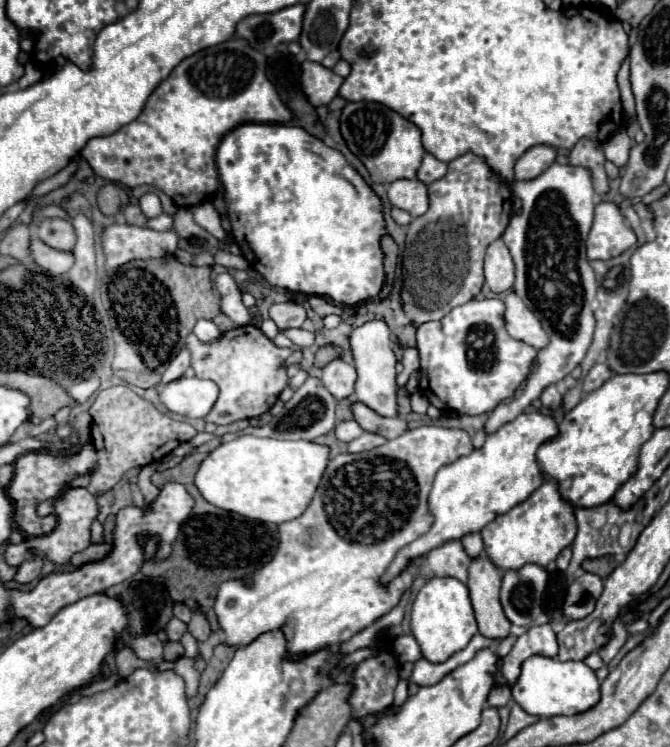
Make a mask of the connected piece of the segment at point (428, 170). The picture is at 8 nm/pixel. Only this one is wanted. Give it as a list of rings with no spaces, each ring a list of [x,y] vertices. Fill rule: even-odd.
[[[426,153],[424,159],[422,159],[422,165],[420,165],[416,177],[418,177],[422,183],[430,185],[432,181],[440,179],[444,173],[446,173],[446,163],[442,163],[442,161],[438,161],[434,155]]]

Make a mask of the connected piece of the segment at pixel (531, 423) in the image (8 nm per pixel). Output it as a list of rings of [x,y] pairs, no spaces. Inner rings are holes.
[[[540,411],[520,413],[514,421],[502,425],[494,435],[488,435],[482,449],[474,449],[470,455],[460,457],[456,463],[442,467],[434,479],[434,487],[428,499],[430,513],[434,515],[430,531],[398,553],[382,581],[386,583],[396,577],[410,559],[426,555],[434,547],[440,547],[444,541],[460,539],[470,531],[480,531],[486,523],[496,519],[496,515],[502,515],[528,499],[528,495],[544,483],[544,473],[538,465],[536,451],[542,443],[556,435],[558,423],[552,415],[544,415]]]

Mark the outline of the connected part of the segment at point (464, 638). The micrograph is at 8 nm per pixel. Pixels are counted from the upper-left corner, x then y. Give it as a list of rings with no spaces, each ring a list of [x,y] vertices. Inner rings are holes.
[[[434,577],[420,589],[412,605],[412,635],[416,637],[424,659],[432,663],[446,661],[456,651],[462,651],[476,633],[478,627],[470,593],[462,581],[452,577]]]

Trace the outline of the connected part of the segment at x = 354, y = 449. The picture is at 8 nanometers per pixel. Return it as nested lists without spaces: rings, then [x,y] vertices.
[[[362,433],[358,439],[354,439],[352,443],[348,443],[348,453],[362,453],[362,451],[370,451],[372,447],[380,447],[384,445],[386,439],[374,433]]]

